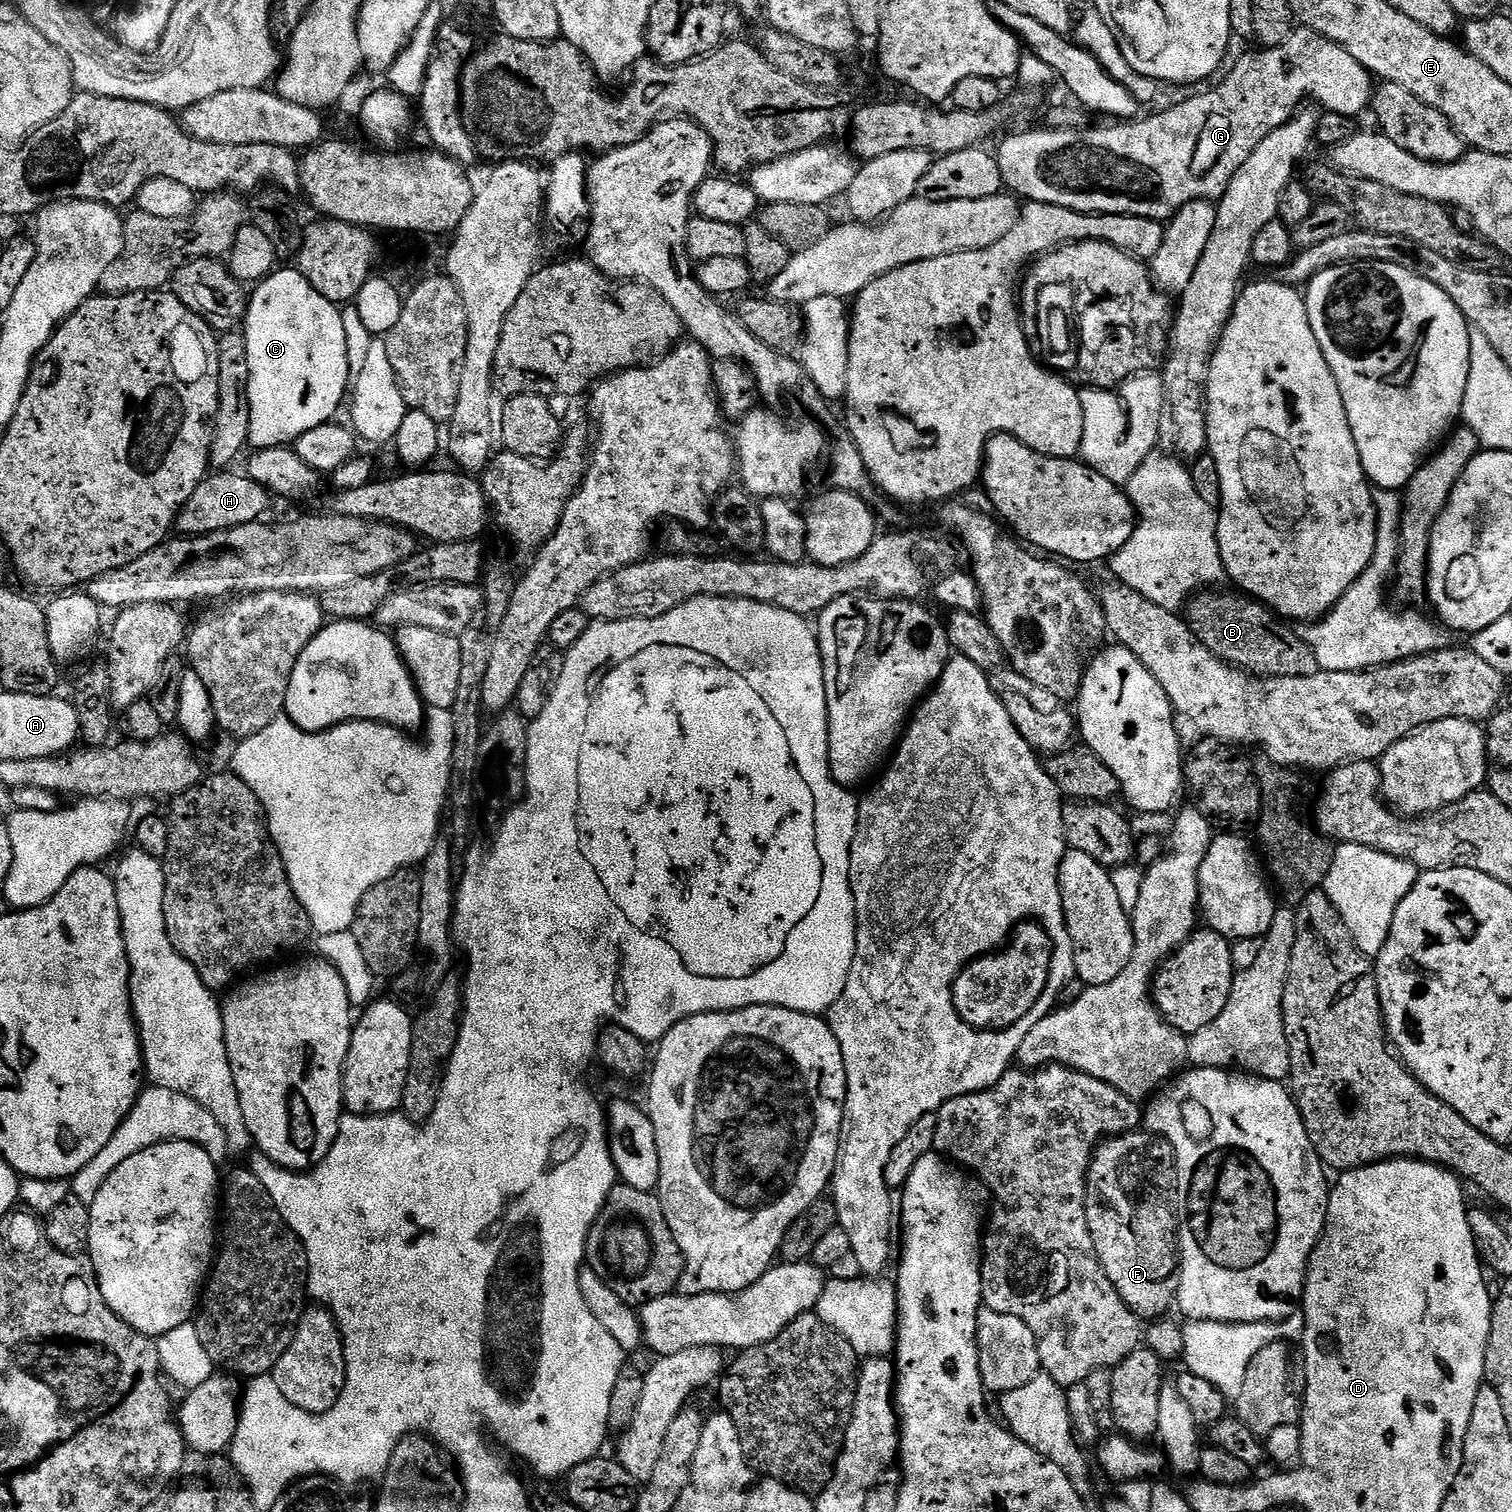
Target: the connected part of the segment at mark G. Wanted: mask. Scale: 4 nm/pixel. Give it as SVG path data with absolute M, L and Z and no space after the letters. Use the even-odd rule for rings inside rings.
M1303 26L1297 27L1296 31L1290 34L1290 38L1286 38L1286 42L1282 42L1282 46L1261 47L1256 51L1260 52L1246 53L1228 73L1225 71L1223 73L1223 76L1225 75L1224 81L1217 88L1212 88L1209 92L1200 92L1197 96L1192 96L1189 100L1184 100L1181 104L1166 109L1165 112L1156 112L1153 116L1146 117L1144 121L1136 118L1131 122L1116 122L1113 123L1113 128L1085 126L1081 129L1054 128L1049 130L1047 127L1041 126L1037 132L1020 132L1017 136L1006 137L1001 142L1000 149L995 149L994 152L998 162L998 170L1002 170L1004 188L1024 202L1053 204L1054 206L1069 208L1075 212L1095 212L1097 216L1118 214L1119 216L1141 216L1142 218L1167 222L1175 216L1178 210L1182 210L1182 206L1186 206L1190 202L1195 200L1219 201L1220 197L1224 195L1224 191L1228 189L1228 184L1234 178L1234 174L1238 174L1242 162L1246 162L1246 158L1250 158L1250 154L1254 154L1254 150L1258 150L1262 138L1266 138L1274 130L1281 128L1287 120L1291 120L1296 115L1298 109L1305 103L1304 96L1317 100L1317 102L1312 102L1319 105L1321 109L1353 118L1359 117L1359 112L1371 105L1374 95L1374 80L1368 71L1364 69L1362 62L1358 62L1358 58L1352 57L1351 54L1346 54L1346 50L1342 50L1342 46L1338 46L1338 42L1334 42L1314 30Z

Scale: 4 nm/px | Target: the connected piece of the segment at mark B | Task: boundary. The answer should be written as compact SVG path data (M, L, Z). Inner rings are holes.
M1201 590L1186 605L1188 628L1196 635L1198 642L1210 650L1210 654L1225 660L1234 668L1242 668L1261 678L1309 676L1320 672L1320 663L1318 658L1314 658L1314 650L1302 642L1299 631L1291 632L1287 623L1281 622L1255 599L1216 591L1220 590Z

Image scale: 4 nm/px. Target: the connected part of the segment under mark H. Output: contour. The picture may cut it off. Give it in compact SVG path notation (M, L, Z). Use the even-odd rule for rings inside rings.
M216 470L204 477L204 481L190 494L190 498L176 515L174 528L181 537L209 536L234 526L257 523L268 508L270 494L258 482L246 474L240 476L236 470ZM180 531L180 532L179 532Z

